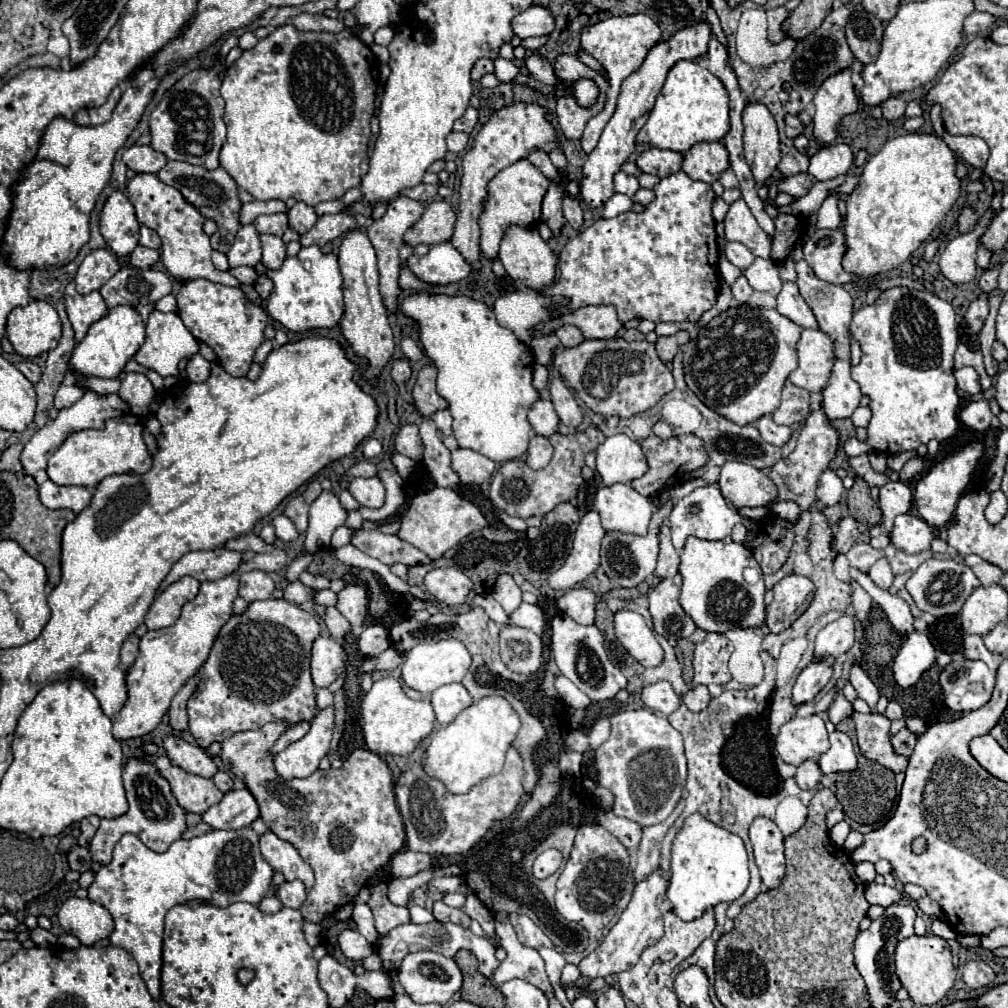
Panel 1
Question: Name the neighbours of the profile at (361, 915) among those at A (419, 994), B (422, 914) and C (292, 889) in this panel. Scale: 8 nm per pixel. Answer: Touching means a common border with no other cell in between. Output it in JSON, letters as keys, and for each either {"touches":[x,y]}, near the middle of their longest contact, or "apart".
{"A":{"touches":[424,949]},"B":{"touches":[422,923]},"C":"apart"}

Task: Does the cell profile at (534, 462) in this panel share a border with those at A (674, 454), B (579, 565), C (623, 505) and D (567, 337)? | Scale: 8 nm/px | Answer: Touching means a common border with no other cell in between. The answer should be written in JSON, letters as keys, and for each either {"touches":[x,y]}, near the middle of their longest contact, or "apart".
{"A":"apart","B":"apart","C":"apart","D":"apart"}

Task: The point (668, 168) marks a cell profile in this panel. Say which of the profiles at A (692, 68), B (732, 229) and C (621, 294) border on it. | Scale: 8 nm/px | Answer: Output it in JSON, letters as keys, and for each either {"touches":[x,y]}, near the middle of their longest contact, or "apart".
{"A":{"touches":[668,149]},"B":"apart","C":{"touches":[671,173]}}

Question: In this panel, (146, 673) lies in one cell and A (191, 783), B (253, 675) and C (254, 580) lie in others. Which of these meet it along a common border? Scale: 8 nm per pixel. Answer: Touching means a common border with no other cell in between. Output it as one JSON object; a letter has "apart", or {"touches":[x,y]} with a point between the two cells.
{"A":"apart","B":{"touches":[214,641]},"C":{"touches":[238,587]}}

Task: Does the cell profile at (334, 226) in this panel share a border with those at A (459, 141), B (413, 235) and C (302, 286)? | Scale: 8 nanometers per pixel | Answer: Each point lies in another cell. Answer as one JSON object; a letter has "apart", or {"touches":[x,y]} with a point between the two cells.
{"A":"apart","B":"apart","C":{"touches":[312,245]}}

